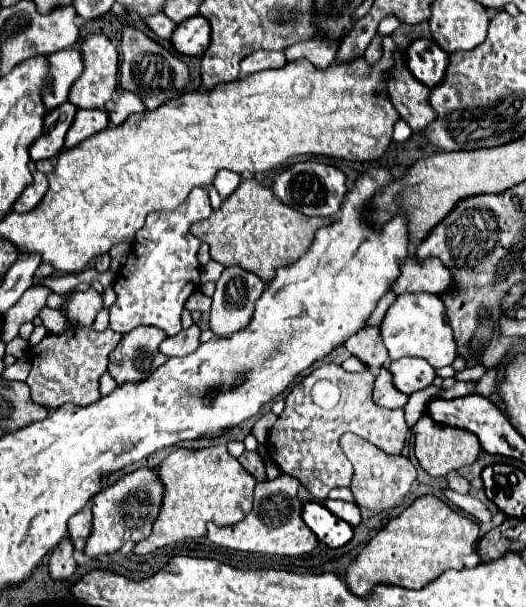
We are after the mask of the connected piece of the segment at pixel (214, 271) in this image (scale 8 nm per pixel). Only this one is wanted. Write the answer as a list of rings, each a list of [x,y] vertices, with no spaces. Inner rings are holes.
[[[209,261],[203,269],[201,269],[201,281],[207,283],[207,281],[217,281],[221,277],[221,271],[223,267],[217,263],[217,261]]]

